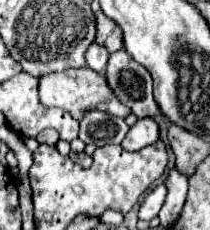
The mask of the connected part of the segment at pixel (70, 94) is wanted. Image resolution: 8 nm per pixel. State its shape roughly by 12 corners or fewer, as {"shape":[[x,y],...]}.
{"shape":[[89,68],[39,78],[43,106],[81,120],[89,110],[131,114]]}

